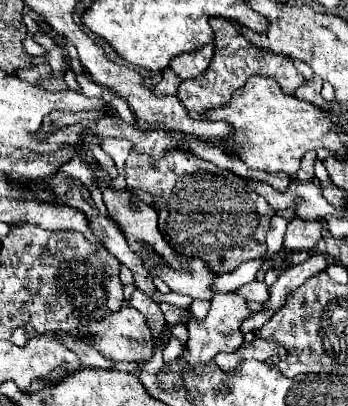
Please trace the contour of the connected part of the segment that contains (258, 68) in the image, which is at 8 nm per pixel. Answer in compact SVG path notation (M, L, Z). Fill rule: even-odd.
M212 17L210 21L210 27L214 31L214 59L212 59L212 65L200 75L200 77L194 77L194 79L186 79L180 89L178 89L178 97L180 101L184 103L184 107L188 109L190 115L198 117L198 115L204 115L206 111L212 111L212 109L222 109L230 103L232 95L246 85L246 81L252 77L252 75L262 75L262 77L270 77L274 79L284 93L294 93L300 85L304 85L304 77L296 71L296 67L292 65L292 59L284 57L284 55L274 55L274 53L268 53L260 47L254 47L250 45L244 35L240 33L240 29L236 27L236 23L232 21L224 21L222 17Z

